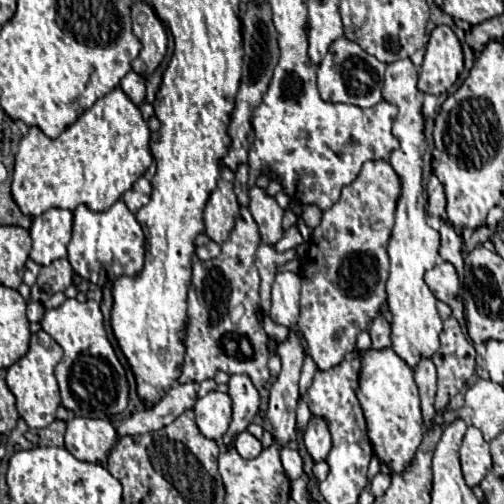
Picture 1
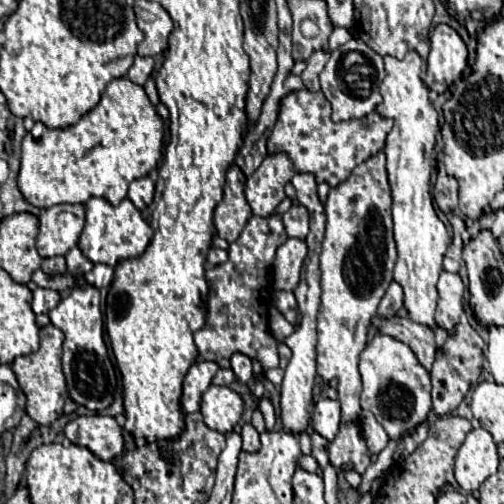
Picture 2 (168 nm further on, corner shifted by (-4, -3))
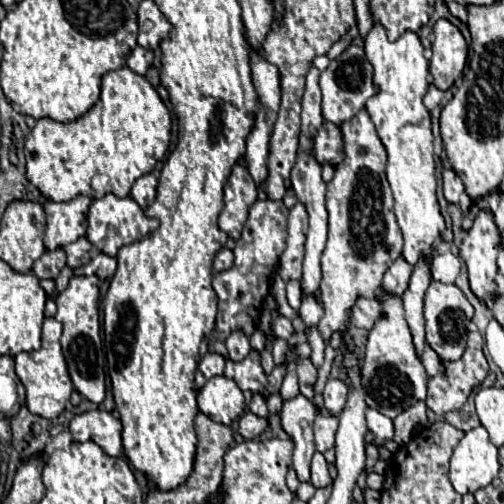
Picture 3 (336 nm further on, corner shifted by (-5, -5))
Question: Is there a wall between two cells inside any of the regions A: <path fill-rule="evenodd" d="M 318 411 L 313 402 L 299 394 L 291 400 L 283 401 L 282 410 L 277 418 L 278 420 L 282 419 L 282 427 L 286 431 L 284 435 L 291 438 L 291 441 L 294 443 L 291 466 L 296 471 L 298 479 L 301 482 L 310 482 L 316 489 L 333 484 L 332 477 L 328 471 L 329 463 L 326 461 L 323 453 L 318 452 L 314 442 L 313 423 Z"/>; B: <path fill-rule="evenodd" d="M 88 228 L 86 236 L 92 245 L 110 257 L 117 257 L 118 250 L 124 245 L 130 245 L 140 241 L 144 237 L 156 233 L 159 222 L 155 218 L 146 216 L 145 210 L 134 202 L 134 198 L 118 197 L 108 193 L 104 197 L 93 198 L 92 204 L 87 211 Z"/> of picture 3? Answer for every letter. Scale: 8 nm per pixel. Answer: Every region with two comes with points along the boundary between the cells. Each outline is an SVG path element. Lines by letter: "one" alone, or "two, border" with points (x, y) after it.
A: two, border (316, 449), (310, 459), (309, 481)
B: one

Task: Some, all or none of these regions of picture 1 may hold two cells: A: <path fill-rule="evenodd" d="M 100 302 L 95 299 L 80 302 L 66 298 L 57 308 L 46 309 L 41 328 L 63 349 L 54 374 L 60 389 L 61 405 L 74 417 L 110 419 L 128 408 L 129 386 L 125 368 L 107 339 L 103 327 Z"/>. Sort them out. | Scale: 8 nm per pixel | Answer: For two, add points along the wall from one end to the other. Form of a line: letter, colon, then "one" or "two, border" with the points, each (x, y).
A: one

